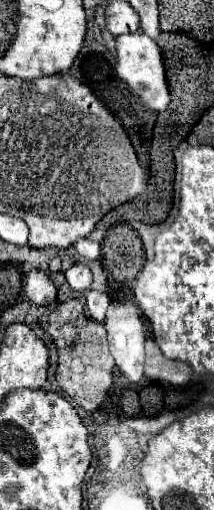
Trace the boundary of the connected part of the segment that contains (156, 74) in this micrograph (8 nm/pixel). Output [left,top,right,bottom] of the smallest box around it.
[116,32,170,110]

